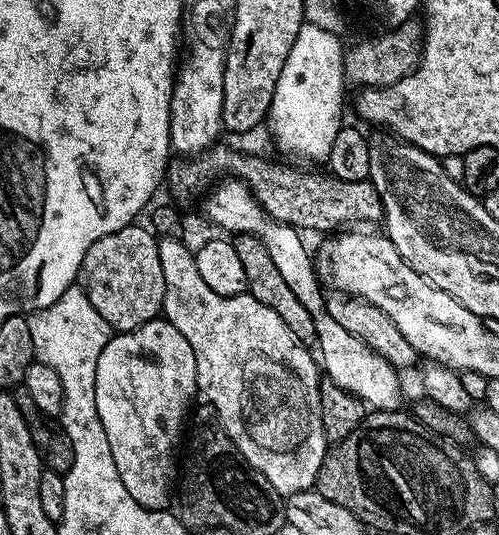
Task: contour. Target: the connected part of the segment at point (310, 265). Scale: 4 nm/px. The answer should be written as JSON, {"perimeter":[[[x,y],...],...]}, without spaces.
{"perimeter":[[[229,176],[219,179],[215,186],[205,195],[204,216],[205,219],[217,229],[222,228],[228,234],[250,234],[256,236],[264,244],[268,256],[275,261],[280,276],[287,282],[288,288],[296,295],[296,300],[303,304],[315,325],[316,347],[318,356],[329,381],[344,388],[350,394],[356,395],[371,409],[396,410],[403,404],[402,388],[400,386],[399,371],[388,364],[378,353],[372,352],[358,337],[345,331],[339,323],[333,319],[326,306],[325,293],[320,290],[320,276],[317,272],[316,262],[310,254],[301,238],[303,235],[295,226],[286,222],[276,221],[254,198],[254,194],[246,186],[245,182]]]}

